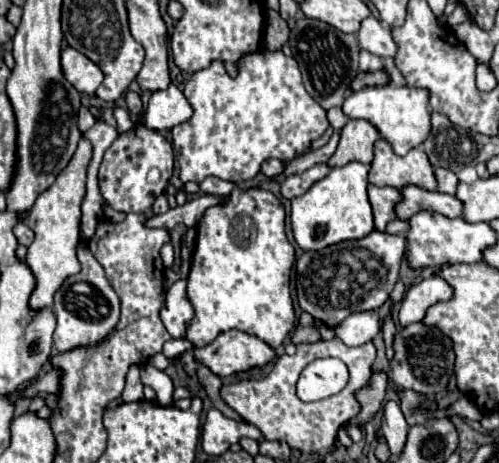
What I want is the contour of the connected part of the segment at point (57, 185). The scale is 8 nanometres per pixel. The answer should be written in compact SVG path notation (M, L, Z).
M83 136L79 140L77 152L73 154L71 162L63 168L63 172L55 178L55 182L43 190L29 210L25 222L35 232L35 240L27 250L27 266L35 274L37 288L31 294L31 308L43 308L53 306L53 294L59 290L59 286L73 274L81 270L81 264L75 256L79 238L81 238L81 204L85 198L85 180L87 180L87 166L93 156L93 144Z

